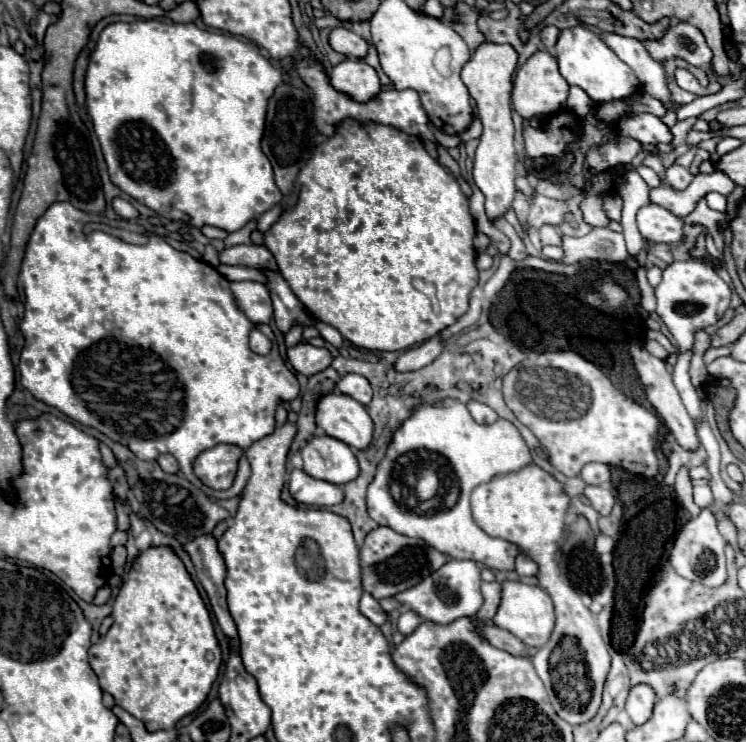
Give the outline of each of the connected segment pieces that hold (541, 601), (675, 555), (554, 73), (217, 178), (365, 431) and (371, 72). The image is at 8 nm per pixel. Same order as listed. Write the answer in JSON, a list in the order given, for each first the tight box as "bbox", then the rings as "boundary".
[{"bbox":[492,579,554,647],"boundary":[[[506,579],[502,583],[502,603],[498,607],[498,613],[492,619],[498,627],[508,629],[518,639],[522,639],[530,647],[542,647],[552,633],[554,627],[554,607],[550,595],[538,587],[538,585],[526,585],[522,581],[510,581]]]},{"bbox":[670,509,726,587],"boundary":[[[704,509],[698,517],[690,519],[678,533],[670,553],[670,565],[680,577],[692,583],[700,583],[704,587],[720,587],[726,581],[724,549],[726,549],[726,541],[716,529],[716,519],[708,509]]]},{"bbox":[512,51,570,119],"boundary":[[[538,51],[516,73],[516,81],[514,81],[514,89],[512,89],[512,107],[524,119],[530,119],[538,113],[548,115],[548,113],[564,111],[566,99],[568,99],[568,87],[570,85],[558,71],[558,63],[556,63],[554,55],[550,55],[546,51]]]},{"bbox":[86,19,282,233],"boundary":[[[160,19],[150,21],[134,21],[134,23],[112,23],[108,25],[96,43],[94,53],[90,55],[88,71],[86,71],[86,103],[88,111],[94,121],[96,135],[102,145],[102,153],[108,165],[110,179],[116,187],[128,193],[132,199],[140,201],[142,205],[150,207],[162,217],[168,219],[182,219],[190,221],[194,227],[220,227],[228,233],[242,229],[248,221],[260,217],[274,205],[282,201],[282,193],[274,183],[274,169],[268,163],[268,157],[262,153],[260,141],[264,135],[264,121],[266,121],[266,107],[272,91],[282,83],[282,73],[270,65],[266,57],[260,55],[258,47],[252,43],[244,43],[232,35],[220,35],[198,29],[194,23],[160,23]]]},{"bbox":[316,391,374,449],"boundary":[[[336,391],[320,397],[320,401],[316,405],[316,425],[322,427],[326,431],[326,435],[340,439],[346,445],[356,447],[356,449],[368,447],[372,441],[372,431],[374,431],[372,419],[370,419],[368,411],[364,409],[364,405],[360,405],[356,399],[342,395],[342,393],[336,393]]]},{"bbox":[330,59,380,101],"boundary":[[[344,59],[330,71],[334,89],[350,95],[356,101],[368,101],[380,93],[380,79],[374,67],[362,59]]]}]

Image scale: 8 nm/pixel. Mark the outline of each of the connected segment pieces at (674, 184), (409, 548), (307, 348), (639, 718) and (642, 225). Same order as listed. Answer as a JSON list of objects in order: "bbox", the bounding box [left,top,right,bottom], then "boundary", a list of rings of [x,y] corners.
[{"bbox":[664,163,692,191],"boundary":[[[676,163],[666,169],[666,179],[664,179],[664,183],[668,183],[672,189],[682,191],[684,187],[690,185],[690,181],[692,181],[692,173],[690,173],[688,169],[684,169],[684,167],[676,165]]]},{"bbox":[360,527,450,599],"boundary":[[[376,527],[364,539],[360,547],[360,567],[362,567],[362,587],[376,599],[394,597],[396,593],[416,585],[420,579],[428,577],[436,569],[440,569],[450,557],[432,549],[420,539],[412,539],[396,533],[390,527]]]},{"bbox":[288,341,332,375],"boundary":[[[300,341],[294,347],[288,347],[288,361],[302,375],[312,375],[324,371],[332,363],[332,355],[326,347],[314,347],[306,341]]]},{"bbox":[626,683,658,725],"boundary":[[[640,683],[640,685],[630,689],[626,711],[632,717],[634,725],[642,725],[642,723],[646,723],[650,719],[656,699],[658,699],[656,691],[652,691],[652,687],[648,687],[646,683]]]},{"bbox":[636,205,684,243],"boundary":[[[646,205],[638,211],[636,223],[640,235],[654,243],[678,243],[682,239],[684,221],[660,205]]]}]

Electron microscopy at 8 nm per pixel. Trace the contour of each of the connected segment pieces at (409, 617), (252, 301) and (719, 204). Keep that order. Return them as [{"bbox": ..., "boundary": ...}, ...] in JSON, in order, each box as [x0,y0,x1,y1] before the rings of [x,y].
[{"bbox":[398,611,420,635],"boundary":[[[404,611],[404,613],[400,615],[400,619],[398,619],[398,631],[400,631],[402,635],[410,635],[410,633],[418,627],[418,623],[420,623],[420,617],[418,617],[416,613]]]},{"bbox":[230,281,272,323],"boundary":[[[234,281],[230,283],[236,295],[236,305],[252,323],[268,323],[272,319],[272,299],[264,283],[258,281]]]},{"bbox":[705,192,727,213],"boundary":[[[709,192],[705,196],[706,202],[710,209],[725,213],[727,207],[727,198],[717,192]]]}]

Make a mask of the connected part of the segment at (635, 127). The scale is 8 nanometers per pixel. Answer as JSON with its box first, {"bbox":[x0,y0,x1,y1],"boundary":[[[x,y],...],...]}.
{"bbox":[618,113,672,144],"boundary":[[[628,113],[618,121],[618,135],[632,137],[642,144],[669,144],[672,131],[660,121],[660,117],[650,113]]]}

